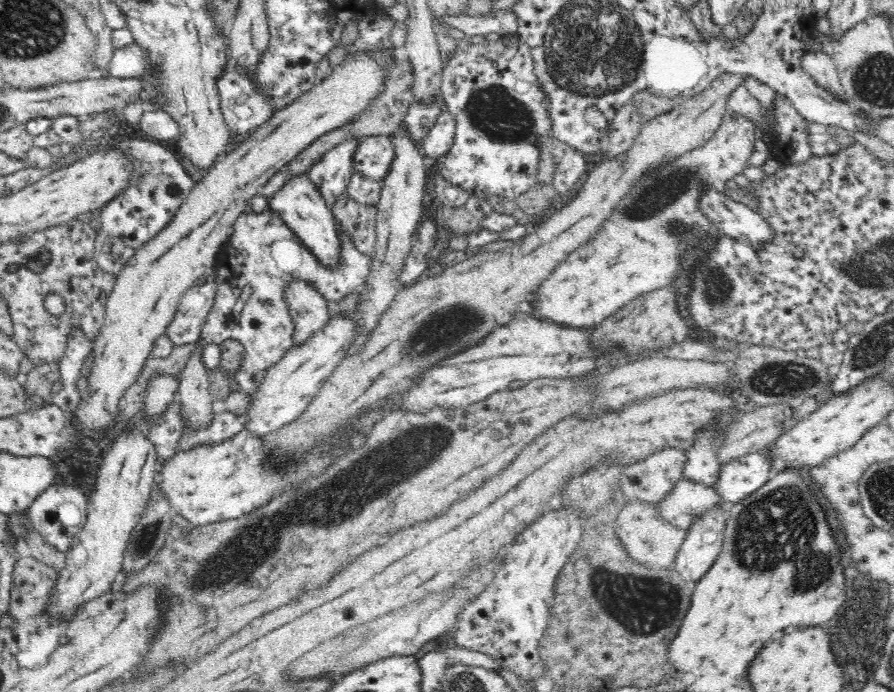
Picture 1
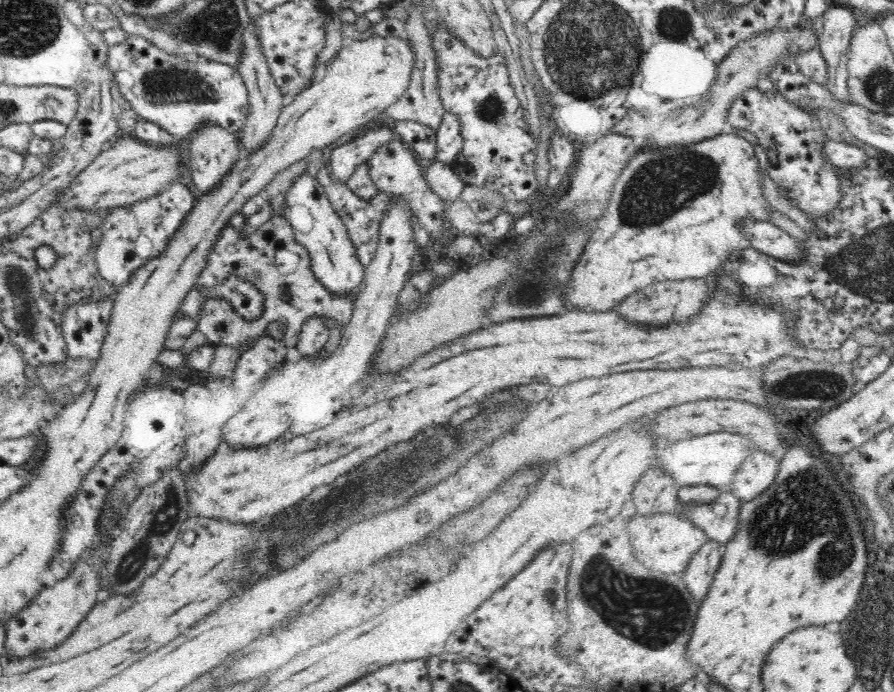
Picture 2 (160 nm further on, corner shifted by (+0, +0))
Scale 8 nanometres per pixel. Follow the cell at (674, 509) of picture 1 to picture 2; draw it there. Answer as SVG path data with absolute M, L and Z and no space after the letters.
M724 492L714 503L686 505L678 509L680 516L690 519L702 529L707 538L716 542L728 542L736 532L736 514L742 501L732 492Z

